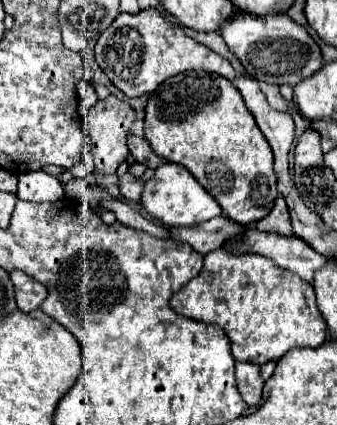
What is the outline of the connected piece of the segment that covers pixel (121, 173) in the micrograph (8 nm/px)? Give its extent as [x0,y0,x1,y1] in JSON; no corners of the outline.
[118,162,142,204]

